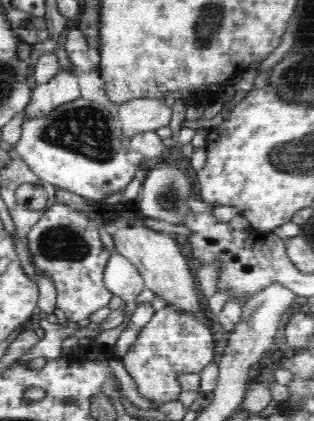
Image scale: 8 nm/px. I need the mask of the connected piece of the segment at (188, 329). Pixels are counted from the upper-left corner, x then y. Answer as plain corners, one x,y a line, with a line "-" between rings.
166,306
154,313
137,341
122,357
123,369
132,376
143,398
156,403
176,401
183,390
177,382
178,377
202,371
213,361
214,348
210,323
200,322
196,316
180,313
180,310

